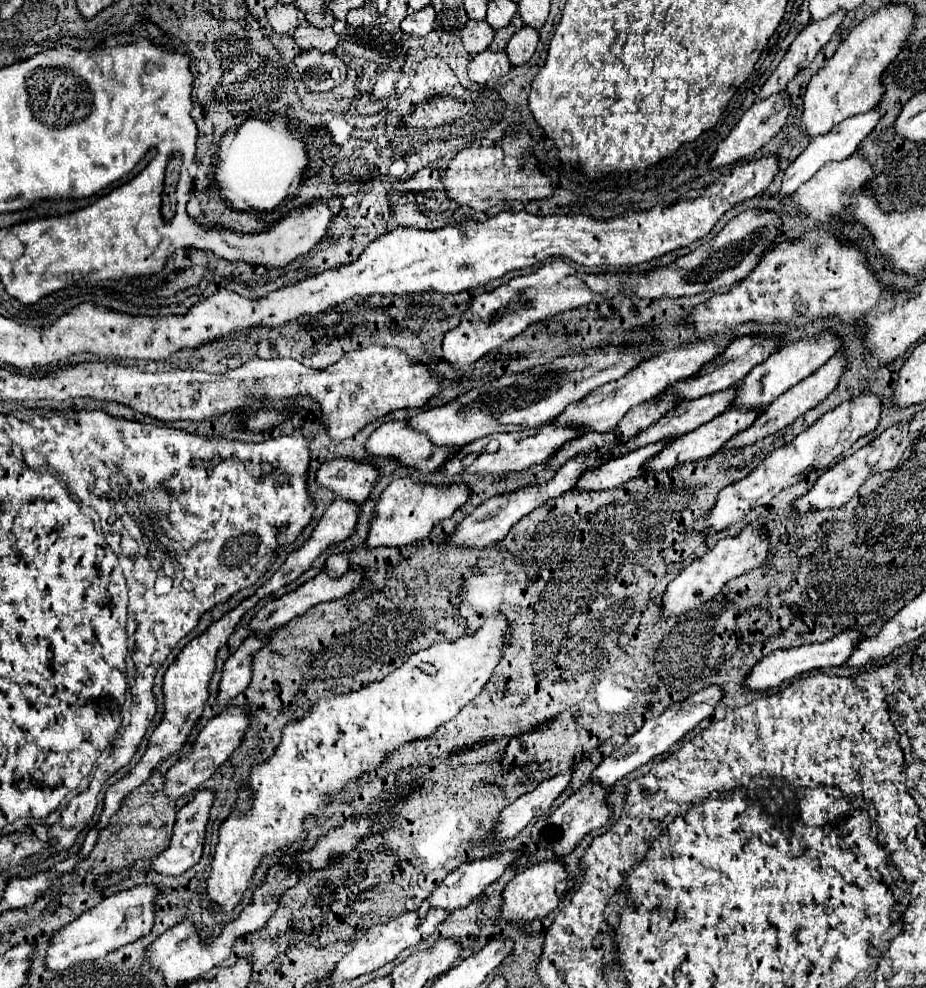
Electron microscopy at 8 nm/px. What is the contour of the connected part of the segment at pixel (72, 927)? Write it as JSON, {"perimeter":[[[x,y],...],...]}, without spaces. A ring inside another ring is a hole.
{"perimeter":[[[134,886],[128,890],[120,890],[108,896],[106,900],[102,900],[100,904],[96,904],[92,910],[78,916],[78,920],[70,922],[62,930],[56,930],[50,936],[46,968],[54,972],[62,972],[78,962],[104,958],[112,950],[118,950],[120,946],[126,946],[146,936],[154,924],[154,898],[156,896],[158,896],[158,890],[154,886]]]}

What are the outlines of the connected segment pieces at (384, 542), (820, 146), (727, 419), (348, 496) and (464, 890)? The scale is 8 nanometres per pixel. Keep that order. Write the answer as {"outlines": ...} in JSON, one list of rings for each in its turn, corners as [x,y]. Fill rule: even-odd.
{"outlines":[[[[396,478],[390,486],[382,492],[380,500],[376,502],[374,516],[370,520],[368,536],[364,540],[366,548],[378,546],[400,546],[424,540],[432,526],[450,518],[468,498],[466,486],[450,486],[450,488],[436,488],[436,486],[422,486],[416,484],[412,478]]],[[[876,110],[866,112],[866,114],[862,114],[862,116],[860,116],[860,114],[858,114],[858,116],[850,116],[850,118],[846,118],[842,124],[838,124],[836,128],[832,128],[828,134],[814,138],[814,140],[808,144],[808,148],[786,168],[784,178],[782,178],[782,186],[780,186],[780,196],[786,196],[786,194],[796,192],[796,188],[802,186],[804,182],[808,182],[824,164],[828,164],[828,162],[838,162],[838,160],[844,160],[846,156],[852,156],[854,150],[856,150],[856,146],[868,136],[868,132],[878,124],[878,120],[880,120],[880,114],[878,114]]],[[[730,408],[730,410],[722,412],[720,416],[716,416],[714,420],[710,420],[710,422],[702,424],[698,430],[688,432],[688,434],[684,434],[684,436],[680,436],[680,438],[676,438],[676,440],[670,440],[670,442],[666,444],[666,448],[664,448],[662,452],[658,452],[658,456],[652,456],[652,458],[646,462],[646,466],[644,466],[644,474],[670,470],[670,468],[674,468],[674,466],[678,466],[678,464],[694,462],[694,460],[702,460],[702,458],[712,456],[714,452],[718,452],[718,450],[726,444],[726,440],[730,440],[734,434],[738,434],[738,432],[746,430],[746,428],[754,422],[754,418],[758,416],[758,412],[760,412],[760,408],[756,408],[756,410]]],[[[338,458],[324,462],[316,472],[316,482],[336,498],[362,504],[378,480],[378,470],[368,462]]],[[[502,852],[502,854],[496,854],[496,856],[490,856],[490,858],[484,858],[484,860],[476,860],[476,862],[470,862],[470,864],[462,864],[460,868],[456,868],[450,876],[446,876],[446,880],[432,892],[432,896],[428,896],[422,906],[418,908],[418,918],[420,922],[426,918],[426,912],[430,908],[442,908],[446,912],[454,912],[458,908],[466,908],[478,894],[484,892],[484,888],[492,882],[496,882],[502,872],[506,870],[506,866],[516,858],[518,854],[516,852]]]]}

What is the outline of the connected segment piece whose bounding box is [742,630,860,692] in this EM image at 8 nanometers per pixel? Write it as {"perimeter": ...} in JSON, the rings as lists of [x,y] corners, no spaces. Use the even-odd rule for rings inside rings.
{"perimeter":[[[844,630],[838,636],[830,638],[828,642],[822,642],[822,644],[808,644],[808,646],[790,648],[790,650],[776,650],[752,666],[752,670],[748,672],[748,676],[742,682],[742,688],[746,688],[750,692],[766,692],[774,686],[780,686],[784,680],[798,676],[798,674],[804,674],[804,672],[810,672],[816,668],[824,668],[824,666],[840,666],[852,654],[856,640],[860,640],[860,632]]]}

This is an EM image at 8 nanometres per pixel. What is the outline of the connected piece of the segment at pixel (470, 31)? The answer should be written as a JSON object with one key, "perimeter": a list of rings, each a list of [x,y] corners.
{"perimeter":[[[468,20],[466,28],[462,32],[462,44],[474,56],[474,54],[478,54],[490,46],[492,36],[494,36],[494,28],[488,22]]]}

